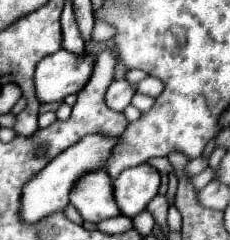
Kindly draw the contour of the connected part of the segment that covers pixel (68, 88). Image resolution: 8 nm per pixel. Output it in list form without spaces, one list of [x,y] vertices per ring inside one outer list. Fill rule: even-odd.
[[[59,50],[37,64],[33,76],[35,96],[41,104],[63,102],[69,94],[77,94],[85,88],[91,72],[93,58]]]

